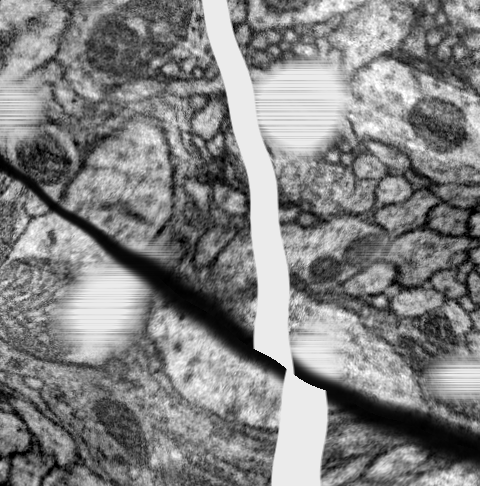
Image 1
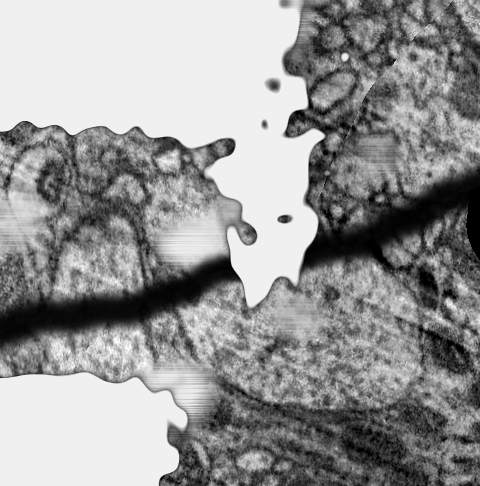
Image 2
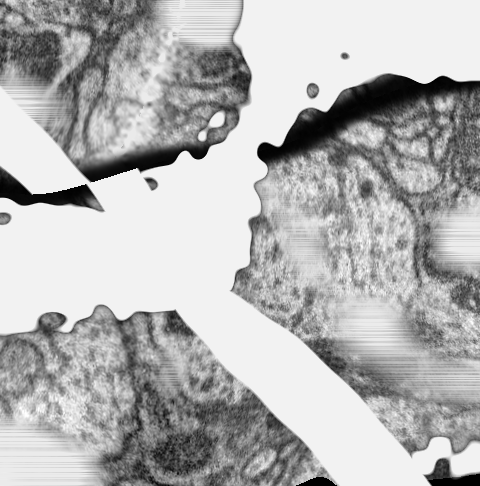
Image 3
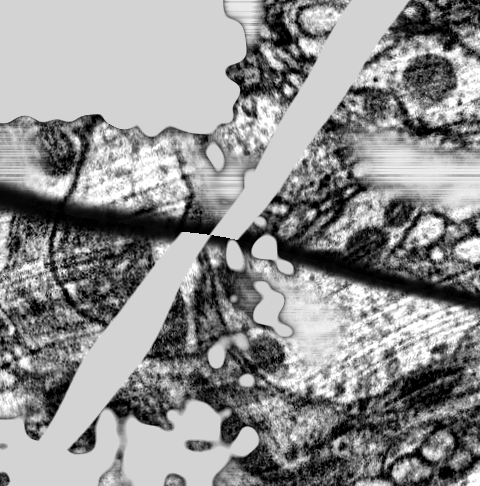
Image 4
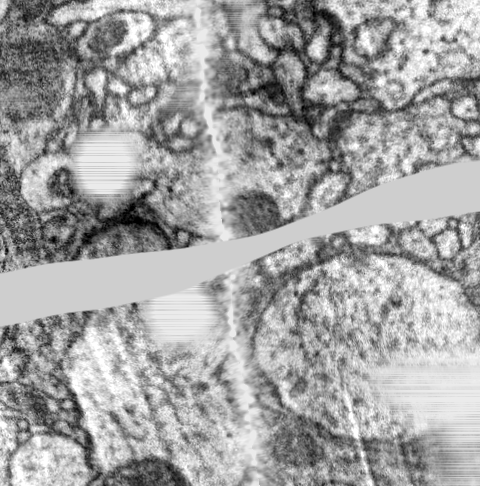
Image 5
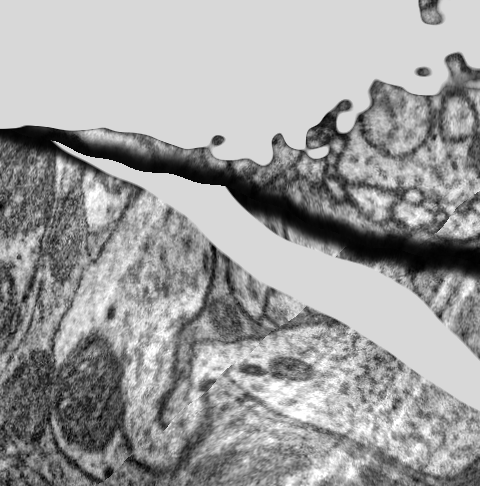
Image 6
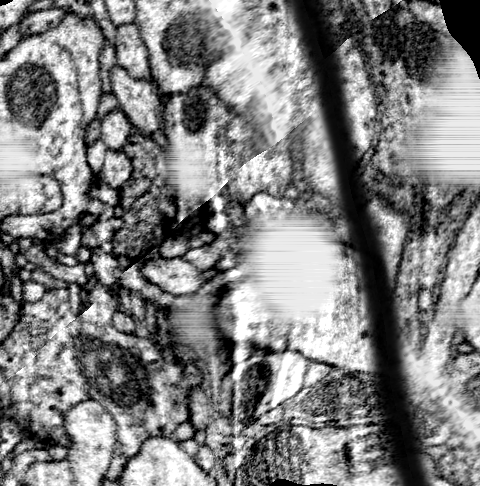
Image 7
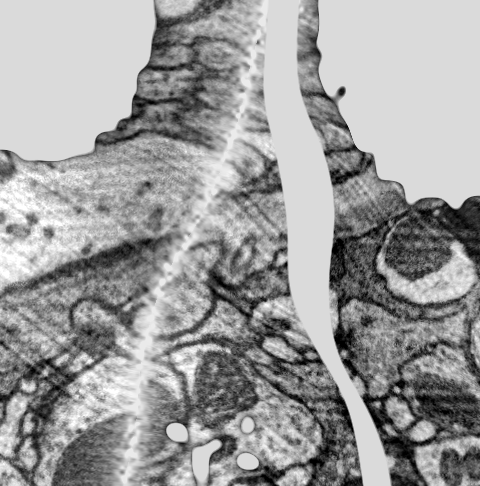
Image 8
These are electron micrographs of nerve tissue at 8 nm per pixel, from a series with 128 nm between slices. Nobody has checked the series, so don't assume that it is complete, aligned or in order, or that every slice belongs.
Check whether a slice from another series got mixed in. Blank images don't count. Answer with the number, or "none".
8

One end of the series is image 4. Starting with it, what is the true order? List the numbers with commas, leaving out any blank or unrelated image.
4, 1, 7, 6, 3, 2, 5

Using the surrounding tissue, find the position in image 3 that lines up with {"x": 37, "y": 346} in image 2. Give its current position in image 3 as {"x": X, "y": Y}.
{"x": 34, "y": 352}

